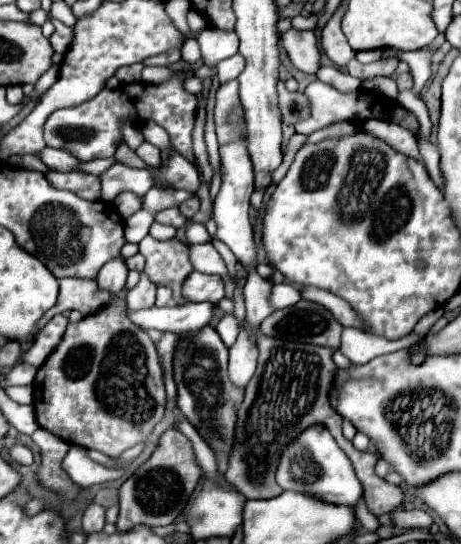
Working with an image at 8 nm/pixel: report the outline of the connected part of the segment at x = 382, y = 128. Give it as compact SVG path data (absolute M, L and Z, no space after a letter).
M370 119L370 121L364 123L362 129L370 131L372 135L376 135L380 139L384 139L388 145L392 145L394 149L398 149L404 155L420 157L414 135L410 131L406 131L404 127L398 127L398 123L392 123L388 119L378 119L378 121Z

